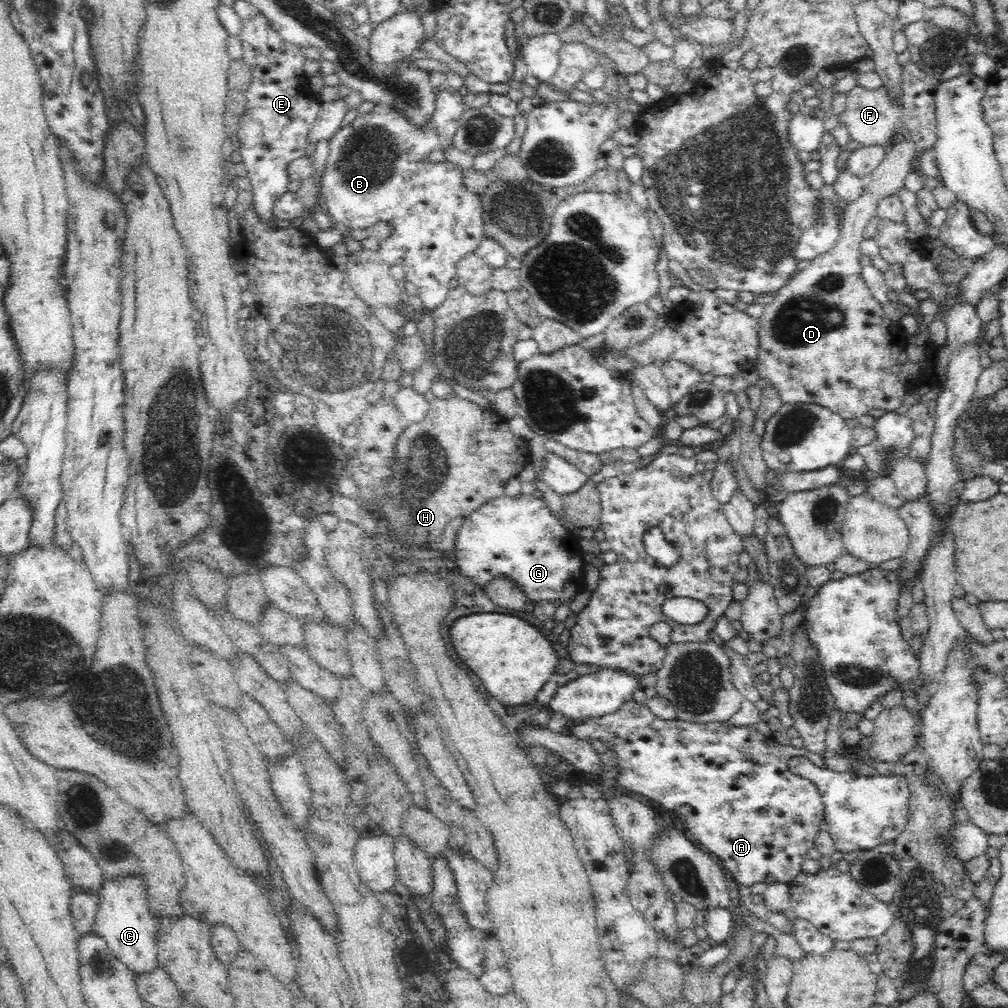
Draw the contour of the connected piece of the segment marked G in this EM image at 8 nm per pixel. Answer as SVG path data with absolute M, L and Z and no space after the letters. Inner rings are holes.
M523 494L508 497L500 495L486 501L464 517L455 536L455 547L452 557L455 566L462 576L469 578L477 586L485 587L492 578L509 578L522 589L529 606L538 602L551 602L557 607L560 604L570 604L576 594L585 591L584 565L585 553L580 549L580 537L568 531L560 519L554 517L547 503L542 498L532 494Z

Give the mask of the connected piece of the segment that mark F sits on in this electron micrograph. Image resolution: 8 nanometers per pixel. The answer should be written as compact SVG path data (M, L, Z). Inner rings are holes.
M910 59L901 65L901 71L901 91L899 92L901 103L899 105L894 103L894 99L890 97L884 84L873 90L856 85L844 95L845 106L839 112L839 122L846 126L849 138L861 144L863 148L882 146L888 152L897 144L900 136L912 141L916 147L916 156L910 164L910 172L915 172L922 168L921 157L925 151L935 149L937 134L934 91L942 80L926 73Z

